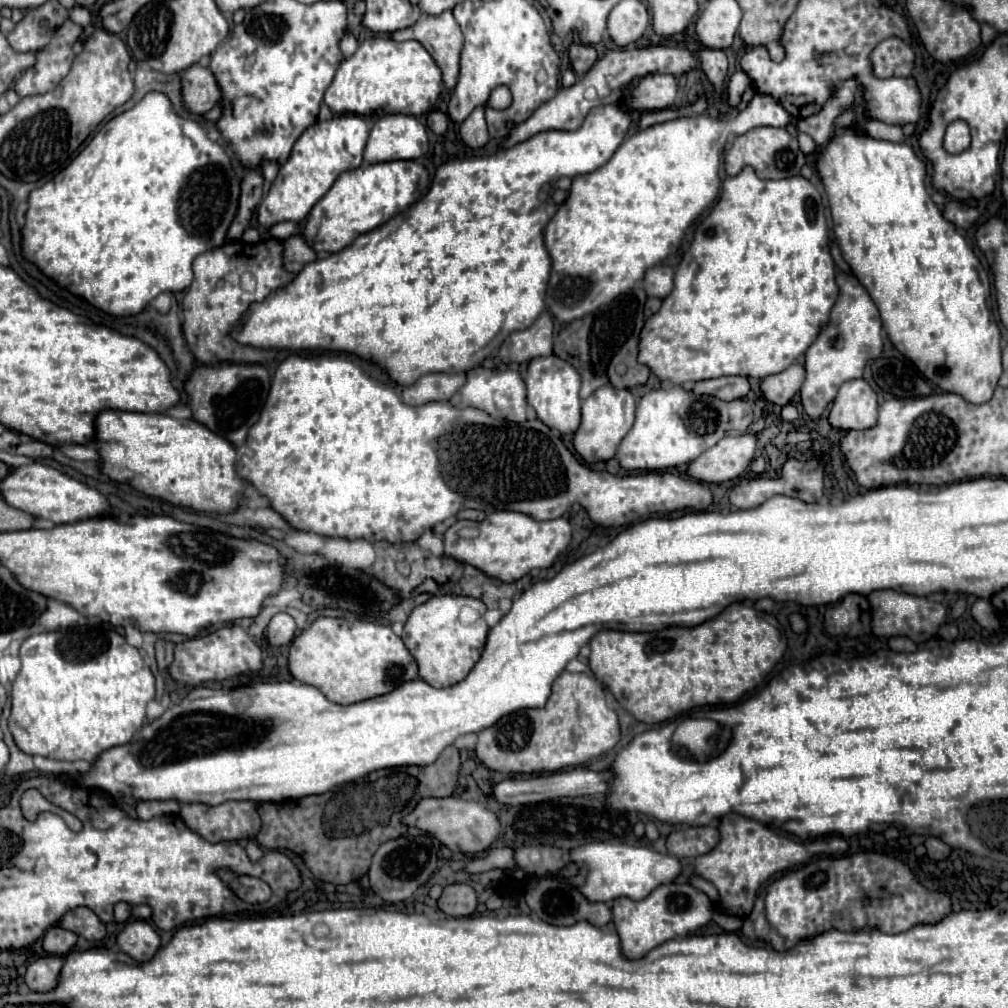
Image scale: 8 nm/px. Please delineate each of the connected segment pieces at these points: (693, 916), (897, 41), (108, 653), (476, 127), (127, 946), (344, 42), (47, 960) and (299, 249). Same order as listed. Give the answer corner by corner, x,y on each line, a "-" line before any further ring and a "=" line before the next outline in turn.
687,883
659,885
657,889
653,889
653,893
649,893
649,897
641,901
619,897
613,901
611,909
613,909
613,923
621,939
621,951
625,953
625,957
643,957
653,947
675,937
685,937
711,921
709,897
=
889,37
885,41
881,41
873,55
883,55
883,69
881,71
889,71
889,75
899,75
899,77
909,77
915,63
915,53
911,49
911,45
905,45
905,41
901,41
901,37
=
71,627
65,631
39,633
23,641
21,671
13,681
9,731
17,747
27,755
41,755
59,761
93,761
101,751
125,745
145,723
145,707
155,697
155,677
145,665
139,649
107,627
=
477,107
461,125
461,139
473,147
479,149
489,141
489,133
487,133
487,125
485,125
485,109
=
135,919
129,921
125,929
117,935
117,945
135,961
149,961
157,953
161,939
147,921
=
345,33
345,37
341,39
341,51
343,51
343,57
351,57
357,49
357,39
351,35
351,33
=
39,957
35,959
25,973
25,983
31,991
49,991
57,983
57,975
63,967
59,957
=
295,235
295,237
289,237
285,241
285,255
283,255
283,265
287,271
291,273
299,273
307,263
315,261
317,259
317,253
315,249
311,249
303,237

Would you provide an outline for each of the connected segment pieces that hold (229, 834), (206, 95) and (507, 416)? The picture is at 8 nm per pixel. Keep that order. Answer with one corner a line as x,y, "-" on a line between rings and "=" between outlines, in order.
227,801
217,807
189,803
181,805
179,815
189,829
213,843
251,839
261,829
261,819
253,801
=
191,65
183,75
183,99
191,113
203,115
221,101
221,89
213,73
201,65
=
477,367
477,369
471,369
467,373
467,383
451,397
451,403
459,409
465,409
465,407
477,407
477,409
483,409
487,411
489,415
497,417
497,419
503,419
503,421
525,421
525,411
527,411
527,401
525,401
525,395
527,395
527,387
525,387
525,381
521,379
521,375
517,371
511,371
511,369
505,369
505,371
493,371
493,369
485,369
485,367

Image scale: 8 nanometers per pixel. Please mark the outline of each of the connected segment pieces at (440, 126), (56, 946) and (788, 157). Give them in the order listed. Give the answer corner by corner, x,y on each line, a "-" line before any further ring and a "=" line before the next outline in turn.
431,111
427,115
427,127
437,133
437,135
443,135
445,129
447,129
447,117
441,113
441,111
=
59,925
49,927
43,937
43,949
51,955
67,955
75,943
77,943
77,935
73,931
61,929
=
755,127
749,133
735,137
731,149
725,155
725,171
727,171
727,175
737,175
745,165
751,165
755,169
757,177
761,177
761,179
785,179
785,177
799,175
799,169
805,165
805,153
799,149
797,137
789,129
783,129
783,127

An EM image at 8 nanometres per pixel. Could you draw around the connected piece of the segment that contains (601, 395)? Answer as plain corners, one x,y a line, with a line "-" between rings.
603,385
583,401
581,413
583,413
583,419
573,439
575,451
587,463
607,461
615,455
617,445
621,443
621,439
627,435
627,431
635,421
635,397
631,395
629,389
615,389
613,385

